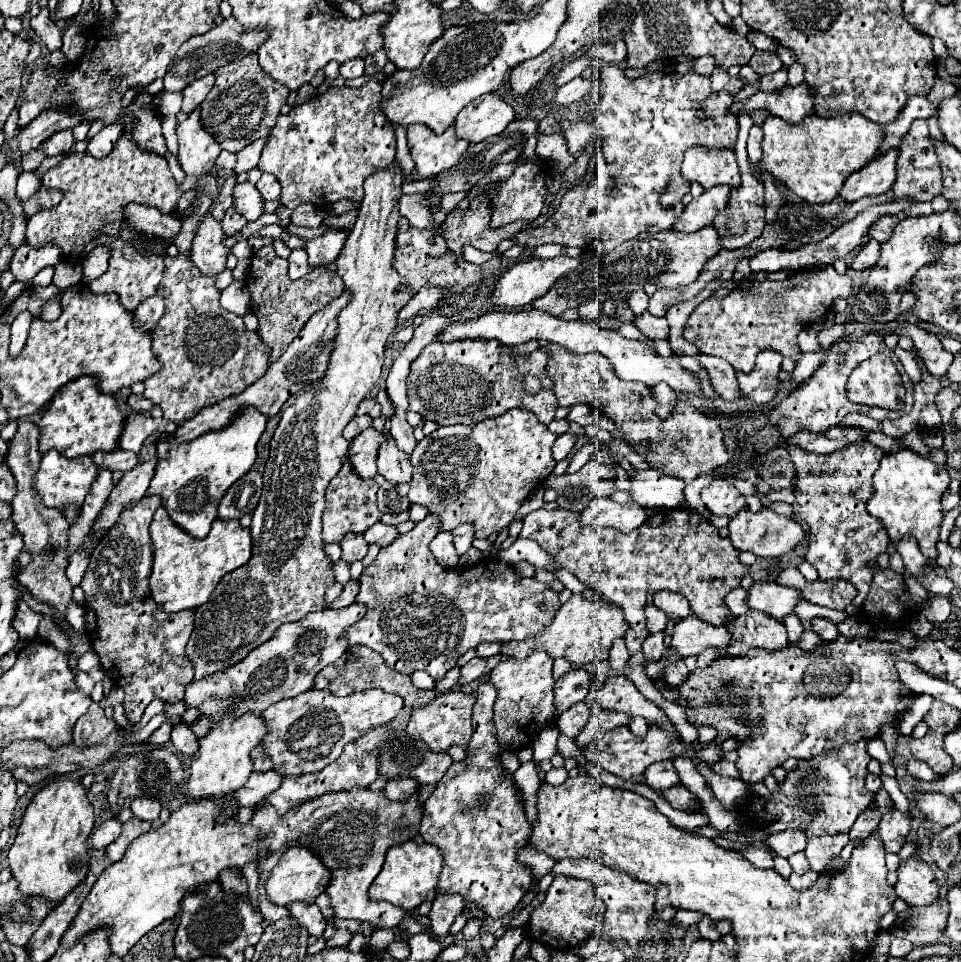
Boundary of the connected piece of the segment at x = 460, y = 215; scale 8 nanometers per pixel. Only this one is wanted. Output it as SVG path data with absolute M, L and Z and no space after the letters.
M493 186L479 192L479 196L469 204L469 208L465 210L455 208L447 214L445 220L447 228L443 230L443 238L447 246L457 254L461 254L463 244L471 244L483 252L495 252L501 240L511 238L519 230L525 230L529 226L527 222L515 222L503 228L489 228L491 188Z

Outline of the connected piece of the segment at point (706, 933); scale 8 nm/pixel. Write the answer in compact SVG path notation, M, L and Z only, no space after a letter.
M703 916L703 918L697 922L697 928L699 928L701 938L707 938L707 940L711 940L711 942L715 942L715 940L721 938L721 934L715 930L715 924L713 924L713 920L711 920L709 916Z

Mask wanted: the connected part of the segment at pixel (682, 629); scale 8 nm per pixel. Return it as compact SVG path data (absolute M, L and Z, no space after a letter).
M687 616L679 620L671 634L671 650L687 656L697 656L701 650L715 646L719 648L717 656L725 656L725 646L729 644L731 636L725 626L713 626L705 620L699 620L697 616Z

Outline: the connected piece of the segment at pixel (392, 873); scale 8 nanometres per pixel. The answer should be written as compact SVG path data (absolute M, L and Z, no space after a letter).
M411 840L389 848L385 864L379 876L373 880L369 888L371 900L387 900L405 912L415 910L425 900L435 900L437 896L437 880L441 872L441 852L433 844L423 840Z

